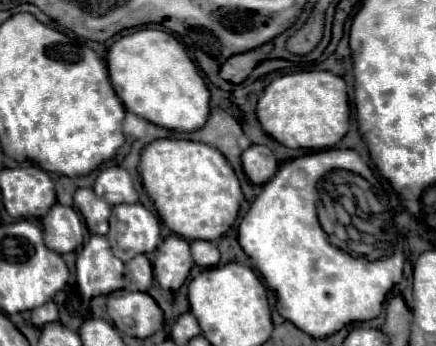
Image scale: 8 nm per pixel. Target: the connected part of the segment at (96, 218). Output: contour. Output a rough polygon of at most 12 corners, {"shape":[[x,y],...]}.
{"shape":[[78,188],[74,206],[92,234],[108,232],[112,206],[92,188]]}

